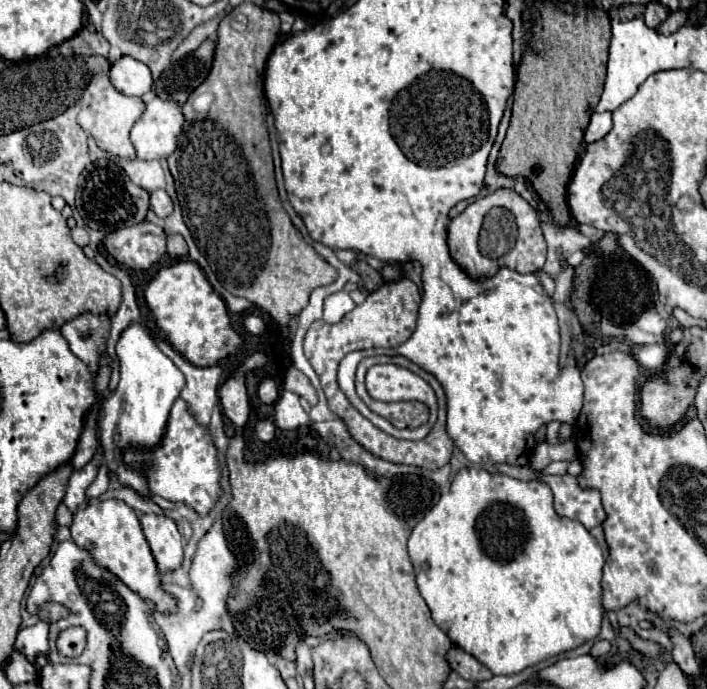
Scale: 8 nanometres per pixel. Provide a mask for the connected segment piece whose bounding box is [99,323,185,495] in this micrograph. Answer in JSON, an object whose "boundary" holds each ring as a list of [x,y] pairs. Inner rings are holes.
{"boundary":[[[131,323],[117,341],[117,359],[119,359],[119,385],[117,389],[103,401],[101,411],[103,417],[99,421],[99,439],[105,451],[105,461],[111,471],[119,477],[119,481],[141,495],[147,495],[147,481],[145,475],[123,465],[119,459],[119,449],[125,445],[133,445],[139,449],[155,447],[161,437],[163,429],[171,411],[173,401],[179,397],[185,377],[175,367],[175,363],[155,345],[149,331],[141,323]],[[117,435],[117,441],[115,441]],[[117,445],[117,447],[115,447]]]}

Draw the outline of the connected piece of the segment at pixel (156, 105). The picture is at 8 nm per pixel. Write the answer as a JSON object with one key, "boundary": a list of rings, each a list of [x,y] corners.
{"boundary":[[[153,90],[144,94],[145,110],[131,129],[131,141],[139,159],[161,159],[175,151],[181,133],[181,105],[159,99]]]}

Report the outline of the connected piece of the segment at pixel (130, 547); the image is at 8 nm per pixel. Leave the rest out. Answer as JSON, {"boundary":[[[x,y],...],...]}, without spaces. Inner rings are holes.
{"boundary":[[[109,499],[109,501],[93,501],[85,509],[77,509],[73,515],[71,537],[83,551],[87,551],[93,557],[93,561],[99,567],[117,575],[131,591],[135,591],[145,601],[153,601],[159,613],[163,615],[177,613],[177,597],[173,597],[163,589],[161,573],[155,565],[155,557],[141,531],[139,517],[129,505],[117,499]]]}

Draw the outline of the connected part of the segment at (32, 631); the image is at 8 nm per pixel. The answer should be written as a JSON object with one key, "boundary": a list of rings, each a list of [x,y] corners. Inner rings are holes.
{"boundary":[[[39,621],[33,627],[21,629],[15,639],[15,649],[21,651],[31,663],[35,663],[35,657],[41,653],[47,653],[47,633],[49,633],[49,623]]]}

